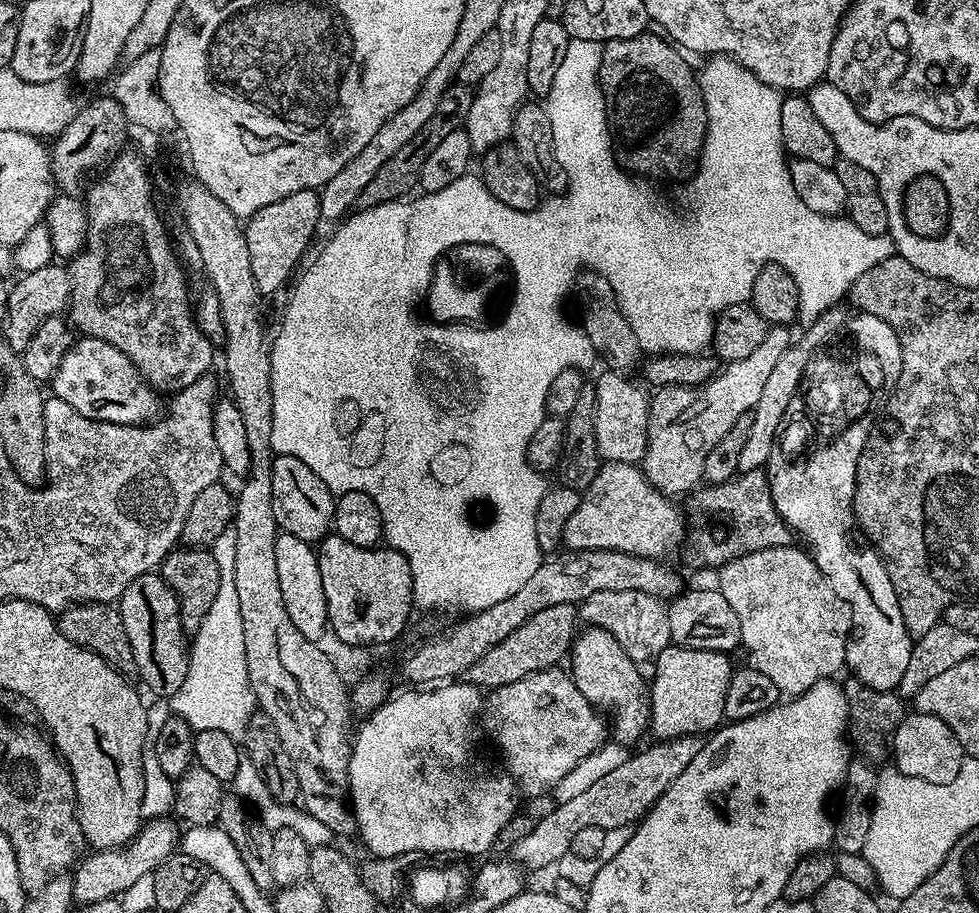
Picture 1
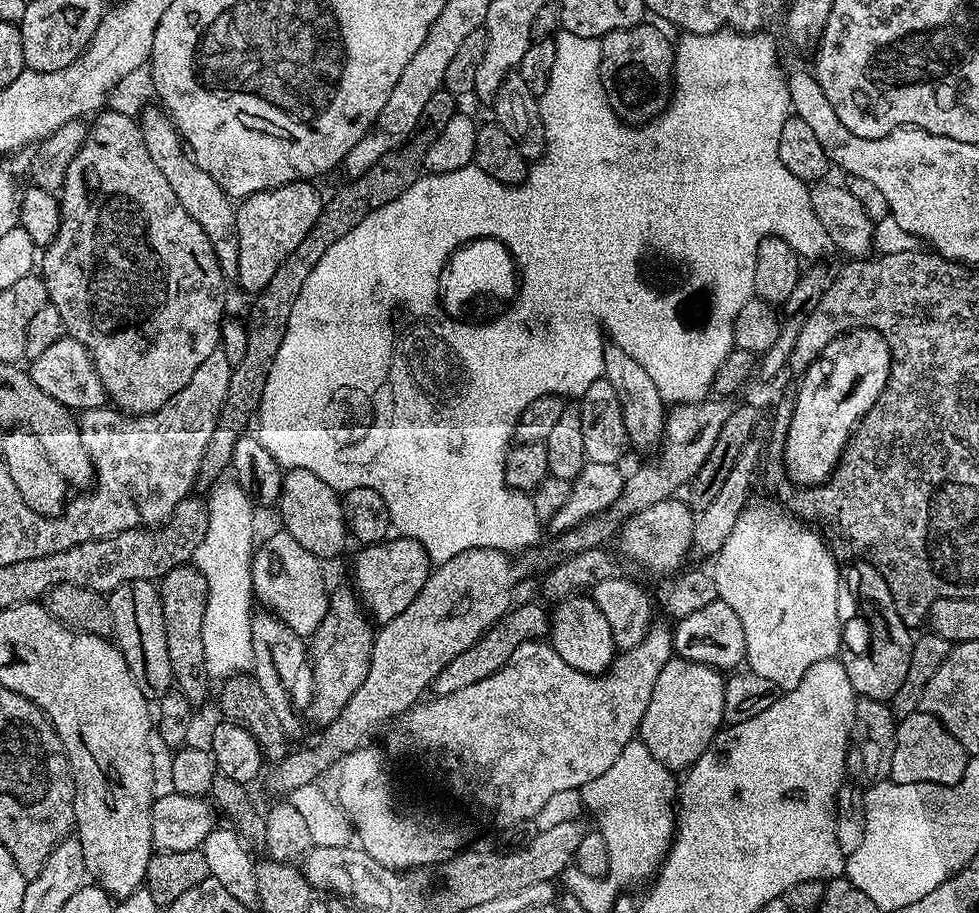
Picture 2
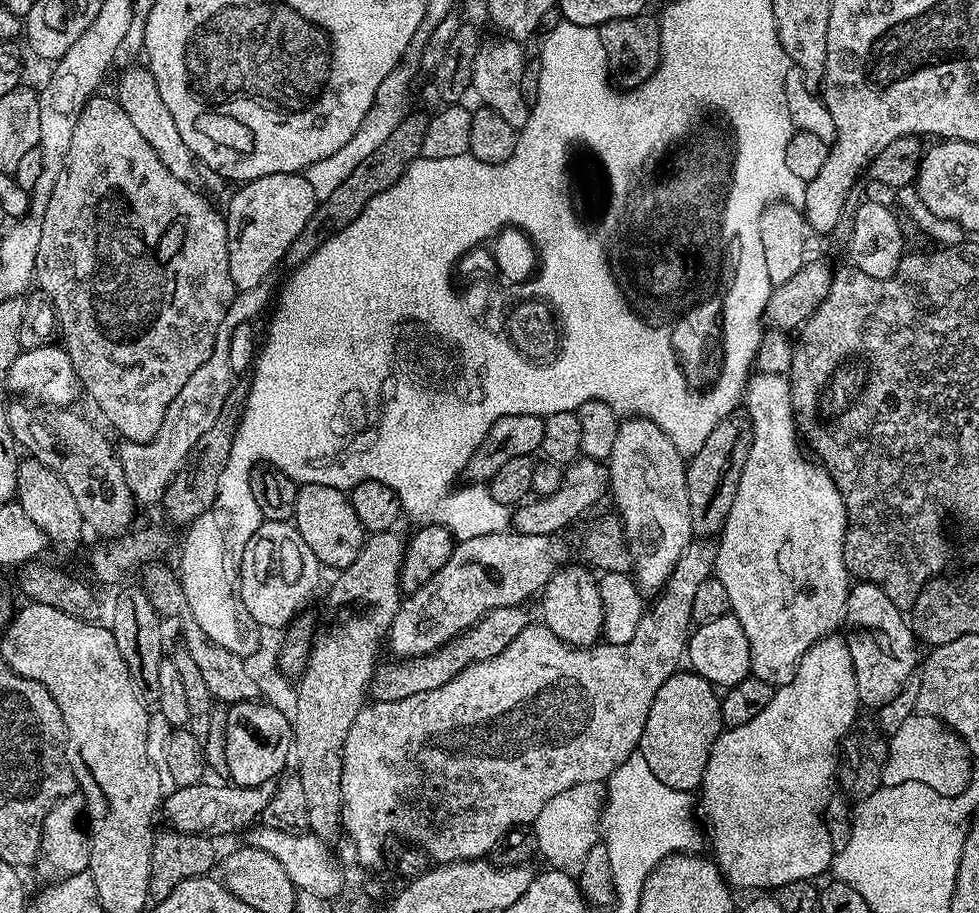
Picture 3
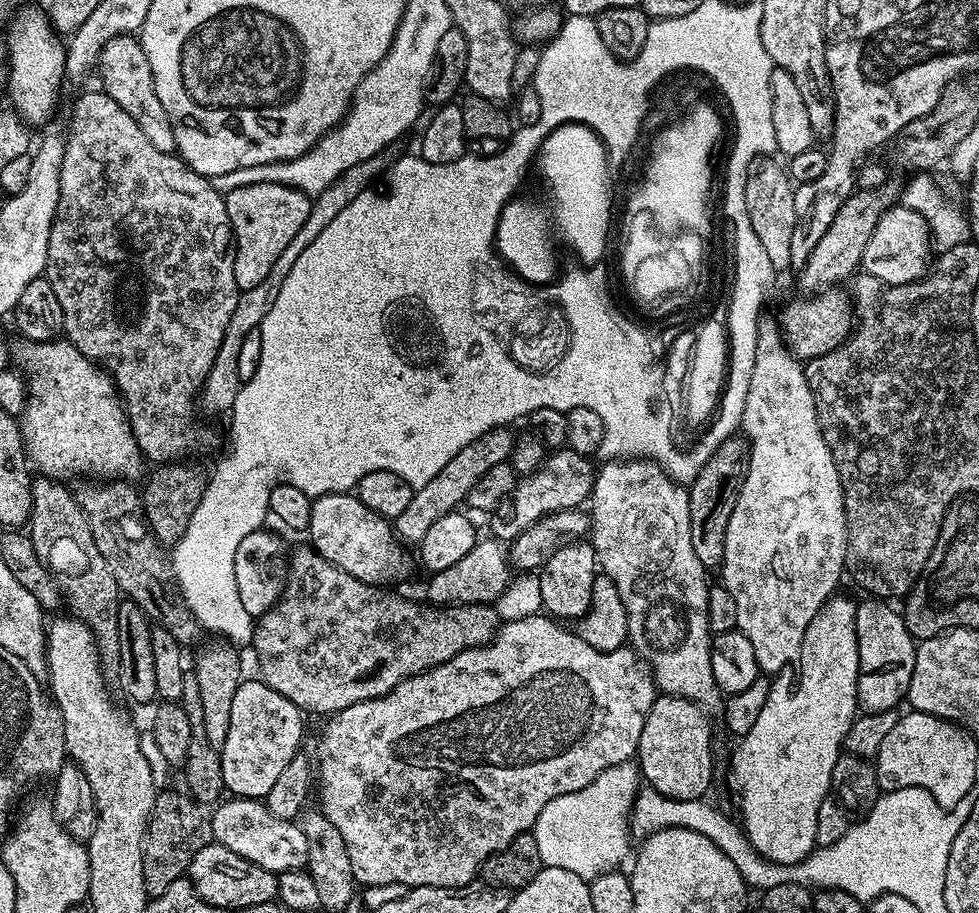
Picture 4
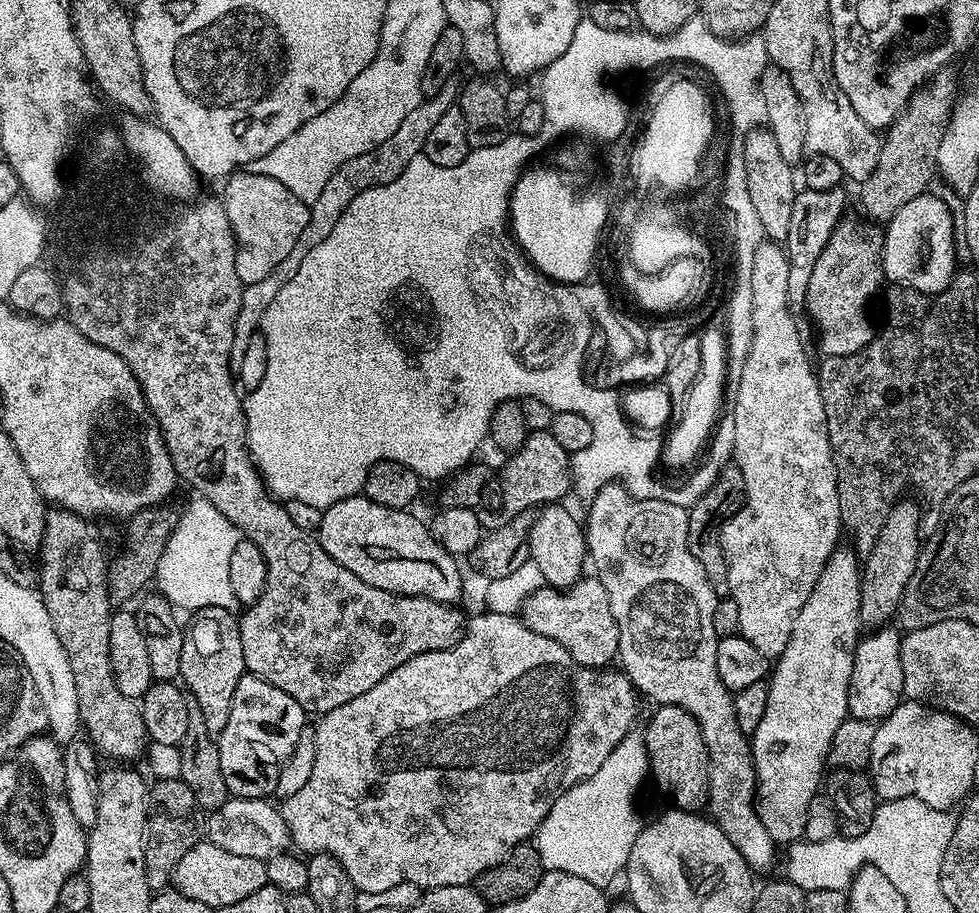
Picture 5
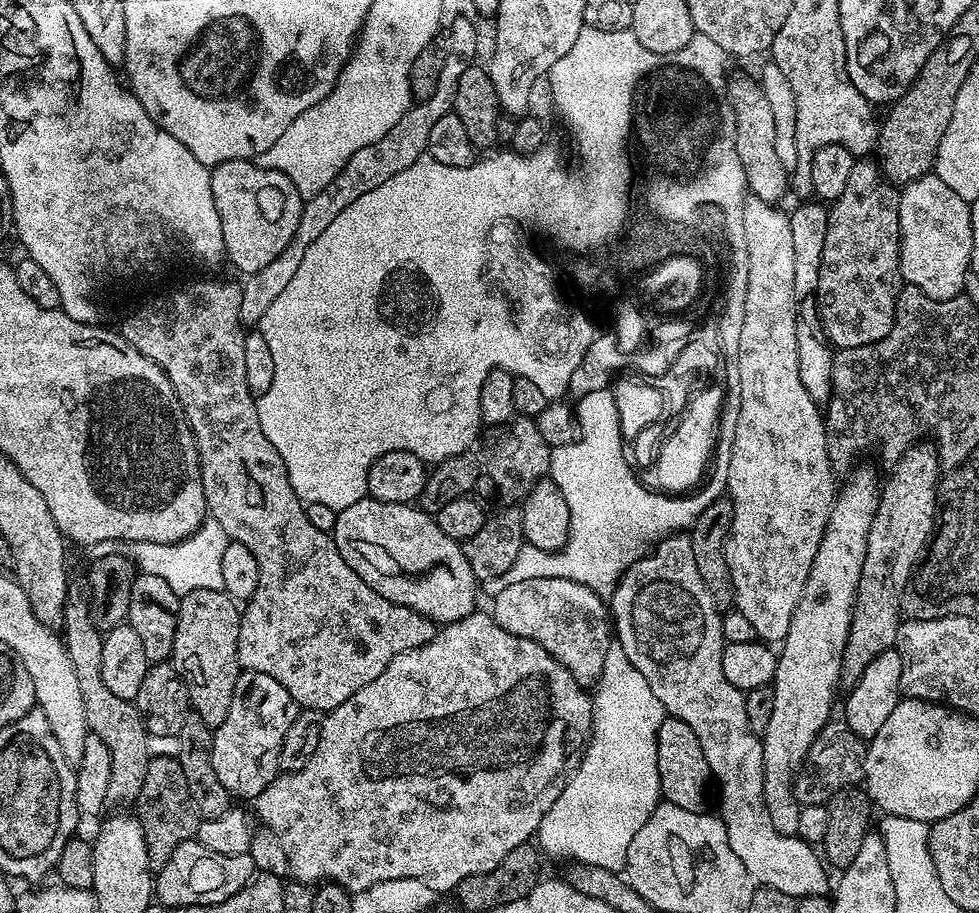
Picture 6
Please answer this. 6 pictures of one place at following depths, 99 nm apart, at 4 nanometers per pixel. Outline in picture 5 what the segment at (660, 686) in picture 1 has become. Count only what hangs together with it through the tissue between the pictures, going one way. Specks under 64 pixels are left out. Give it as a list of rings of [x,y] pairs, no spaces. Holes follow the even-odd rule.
[[[661,704],[655,710],[642,729],[651,783],[660,784],[671,803],[683,812],[703,813],[708,807],[708,751],[702,730],[696,719],[678,706]]]

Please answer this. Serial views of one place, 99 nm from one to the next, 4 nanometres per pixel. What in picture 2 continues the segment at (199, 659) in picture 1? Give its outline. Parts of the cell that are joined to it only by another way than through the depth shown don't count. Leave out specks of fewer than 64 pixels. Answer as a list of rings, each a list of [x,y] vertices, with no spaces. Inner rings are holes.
[[[224,482],[217,483],[207,497],[208,533],[198,546],[194,557],[194,566],[206,578],[208,587],[208,605],[206,618],[202,618],[202,650],[206,654],[206,666],[209,677],[224,676],[231,678],[237,674],[244,674],[253,667],[254,650],[252,649],[252,618],[254,615],[254,593],[252,590],[252,524],[244,520],[243,499],[228,500],[228,488]]]

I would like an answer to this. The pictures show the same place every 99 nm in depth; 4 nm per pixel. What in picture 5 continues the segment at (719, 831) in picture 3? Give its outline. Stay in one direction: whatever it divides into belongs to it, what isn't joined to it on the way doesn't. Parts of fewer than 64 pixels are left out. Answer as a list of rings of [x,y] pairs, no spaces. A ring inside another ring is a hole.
[[[837,546],[830,554],[818,582],[814,582],[814,590],[810,590],[810,598],[806,598],[806,606],[802,606],[802,610],[798,610],[798,618],[794,618],[794,630],[790,634],[790,642],[786,642],[786,650],[782,650],[771,669],[768,685],[770,702],[766,706],[766,714],[762,714],[762,722],[758,722],[758,730],[754,730],[750,737],[756,775],[756,813],[758,818],[762,818],[762,826],[766,826],[766,834],[770,834],[770,838],[780,846],[791,845],[803,837],[806,814],[810,811],[810,802],[821,791],[838,726],[849,719],[850,674],[856,645],[862,636],[862,564],[856,559],[857,553],[848,546]]]

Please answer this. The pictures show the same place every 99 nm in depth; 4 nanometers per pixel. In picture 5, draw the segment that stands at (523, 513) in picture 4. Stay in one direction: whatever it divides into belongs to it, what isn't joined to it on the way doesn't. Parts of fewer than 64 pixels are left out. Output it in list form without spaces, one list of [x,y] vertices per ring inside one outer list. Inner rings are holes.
[[[551,431],[529,432],[524,445],[505,460],[508,461],[500,476],[500,484],[504,487],[505,517],[563,501],[563,496],[573,491],[570,453],[562,450],[562,445],[553,438]]]

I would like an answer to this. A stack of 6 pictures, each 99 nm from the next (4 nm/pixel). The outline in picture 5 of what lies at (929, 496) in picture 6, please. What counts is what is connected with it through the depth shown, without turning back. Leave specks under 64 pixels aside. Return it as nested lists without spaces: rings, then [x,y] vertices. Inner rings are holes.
[[[901,502],[890,510],[890,514],[882,526],[882,534],[878,534],[874,546],[866,553],[866,559],[862,564],[860,574],[860,589],[862,590],[861,625],[875,630],[887,625],[895,617],[900,599],[904,597],[908,580],[918,571],[916,559],[919,556],[920,516],[907,502]]]

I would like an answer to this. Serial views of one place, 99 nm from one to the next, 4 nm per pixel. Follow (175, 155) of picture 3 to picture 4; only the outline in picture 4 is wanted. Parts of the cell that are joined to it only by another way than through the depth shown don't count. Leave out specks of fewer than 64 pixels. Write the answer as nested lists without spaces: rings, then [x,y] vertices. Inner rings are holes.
[[[135,35],[110,38],[110,42],[106,42],[106,46],[102,46],[100,51],[99,72],[99,87],[107,96],[114,98],[114,102],[118,102],[118,106],[122,106],[122,110],[126,110],[130,118],[134,118],[134,122],[138,122],[138,127],[142,129],[142,134],[146,134],[147,140],[158,146],[158,150],[175,153],[174,130],[170,126],[166,109],[158,99],[158,90],[154,90],[150,58],[146,58],[146,50],[139,39]]]

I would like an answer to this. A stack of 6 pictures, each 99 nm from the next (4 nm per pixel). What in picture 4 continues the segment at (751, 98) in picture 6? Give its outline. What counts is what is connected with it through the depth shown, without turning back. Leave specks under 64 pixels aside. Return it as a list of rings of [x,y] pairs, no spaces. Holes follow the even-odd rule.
[[[760,158],[753,163],[747,173],[748,181],[744,187],[746,194],[746,214],[750,214],[750,226],[754,226],[754,234],[758,234],[758,242],[766,258],[770,258],[770,266],[774,270],[792,268],[790,262],[790,242],[794,235],[794,181],[788,175],[785,165],[775,164],[772,158]]]

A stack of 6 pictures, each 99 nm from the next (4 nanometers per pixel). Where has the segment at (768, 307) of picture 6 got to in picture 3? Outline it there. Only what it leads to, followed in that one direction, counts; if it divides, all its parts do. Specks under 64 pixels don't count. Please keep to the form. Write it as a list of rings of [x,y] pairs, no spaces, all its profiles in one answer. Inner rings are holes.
[[[756,372],[748,377],[748,386],[744,390],[742,397],[743,407],[746,414],[752,420],[754,438],[752,439],[752,449],[748,455],[748,461],[744,467],[742,478],[738,482],[738,490],[734,502],[730,506],[730,514],[726,518],[723,530],[720,531],[718,543],[716,544],[716,567],[714,574],[726,586],[726,594],[730,594],[730,612],[742,622],[742,630],[746,630],[746,638],[750,642],[750,662],[752,663],[751,675],[762,678],[762,682],[773,686],[789,684],[796,673],[796,665],[824,636],[831,636],[837,631],[836,628],[846,616],[848,607],[848,594],[850,591],[850,573],[844,561],[844,531],[848,525],[848,515],[842,494],[838,486],[830,478],[828,471],[820,466],[816,468],[800,453],[800,444],[796,441],[796,424],[798,417],[792,409],[792,399],[790,398],[790,386],[788,385],[787,375],[766,374]]]

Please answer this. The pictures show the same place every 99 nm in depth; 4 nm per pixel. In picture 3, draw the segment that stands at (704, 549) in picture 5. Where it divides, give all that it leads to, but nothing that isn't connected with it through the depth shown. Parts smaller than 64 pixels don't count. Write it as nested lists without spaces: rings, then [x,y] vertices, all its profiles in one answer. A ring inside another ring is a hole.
[[[733,414],[718,422],[714,430],[710,430],[710,438],[706,438],[702,450],[698,450],[687,461],[686,486],[690,498],[690,522],[697,537],[716,538],[723,530],[752,449],[753,438],[750,417],[747,414]]]

